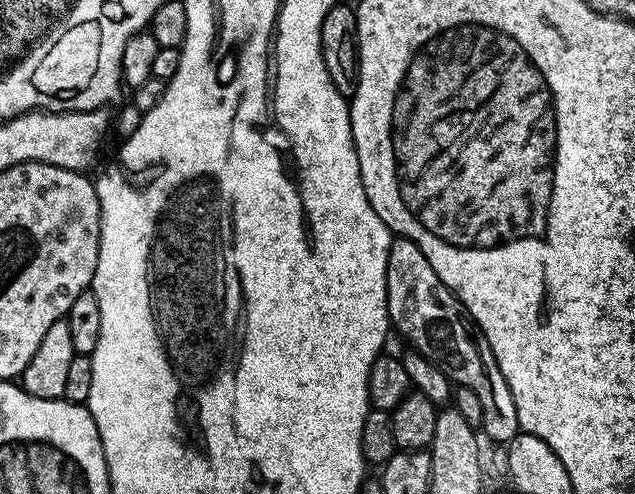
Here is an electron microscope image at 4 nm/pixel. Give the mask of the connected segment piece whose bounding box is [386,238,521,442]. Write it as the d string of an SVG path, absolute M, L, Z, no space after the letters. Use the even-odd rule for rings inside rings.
M403 238L393 239L388 255L386 274L388 291L388 319L409 340L411 347L437 364L457 385L474 390L482 402L482 432L492 440L510 442L521 431L514 398L498 362L476 323L472 321L463 302L438 278L434 266L418 250L414 242Z

